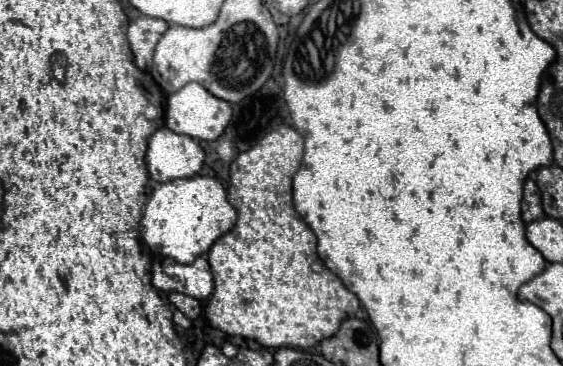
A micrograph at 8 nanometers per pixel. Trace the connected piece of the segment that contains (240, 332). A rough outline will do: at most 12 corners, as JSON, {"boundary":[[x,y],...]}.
{"boundary":[[303,136],[231,164],[207,324],[315,346],[359,310],[293,208]]}

